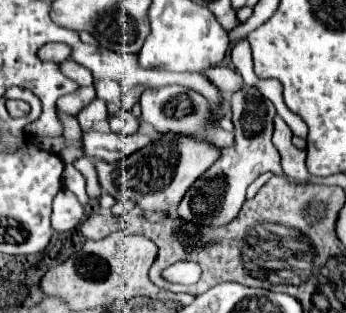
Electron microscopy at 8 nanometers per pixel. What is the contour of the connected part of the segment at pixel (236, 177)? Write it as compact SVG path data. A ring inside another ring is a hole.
M244 87L230 97L232 105L232 123L234 123L234 135L236 145L230 149L222 149L220 161L216 161L206 173L196 179L184 199L178 205L178 215L184 221L202 223L202 225L222 225L232 221L246 195L246 187L264 171L280 173L280 153L272 145L272 119L276 115L276 107L272 101L268 101L264 95L260 95L258 89Z

